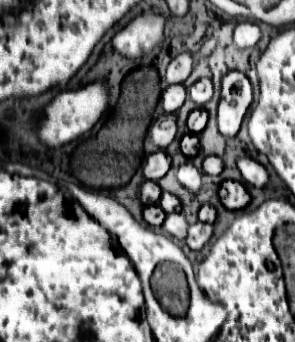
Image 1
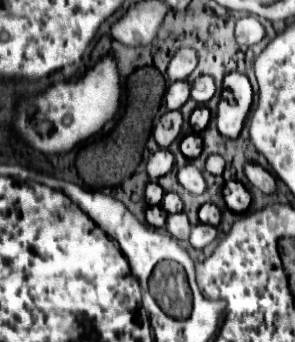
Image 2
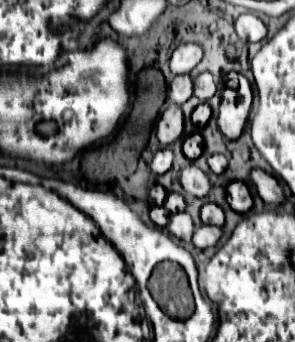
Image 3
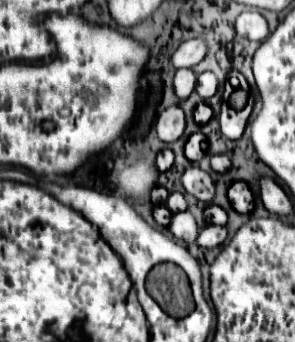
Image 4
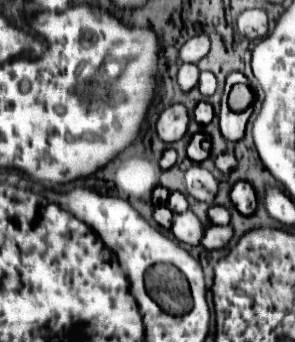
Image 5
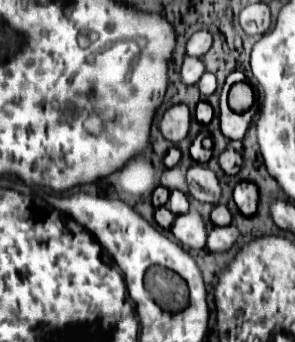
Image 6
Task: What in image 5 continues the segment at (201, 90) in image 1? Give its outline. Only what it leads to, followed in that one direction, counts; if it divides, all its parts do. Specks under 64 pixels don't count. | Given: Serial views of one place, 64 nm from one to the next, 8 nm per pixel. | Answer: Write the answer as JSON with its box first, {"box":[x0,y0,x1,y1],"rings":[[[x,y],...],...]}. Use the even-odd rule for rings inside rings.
{"box":[198,72,216,96],"rings":[[[202,72],[198,80],[198,90],[202,96],[212,96],[216,92],[216,76],[212,72]]]}

